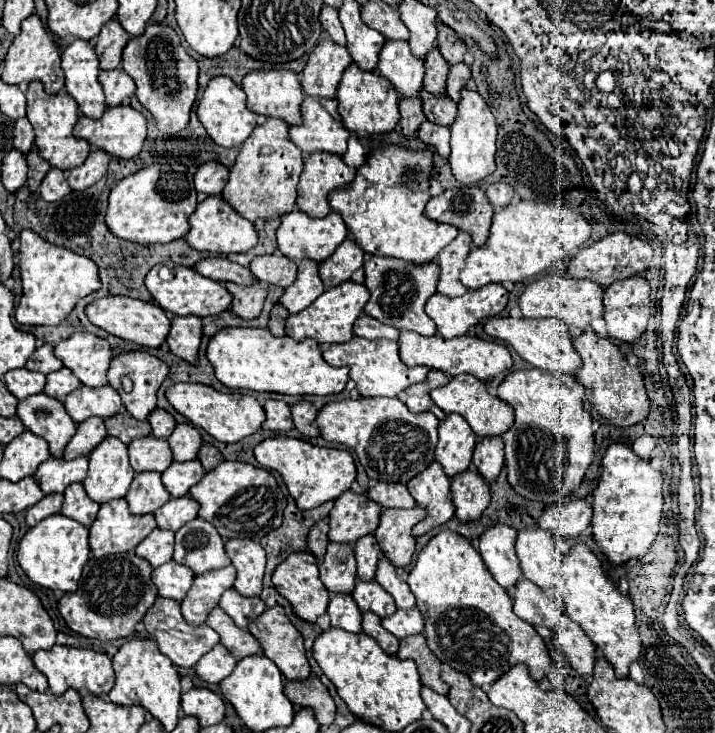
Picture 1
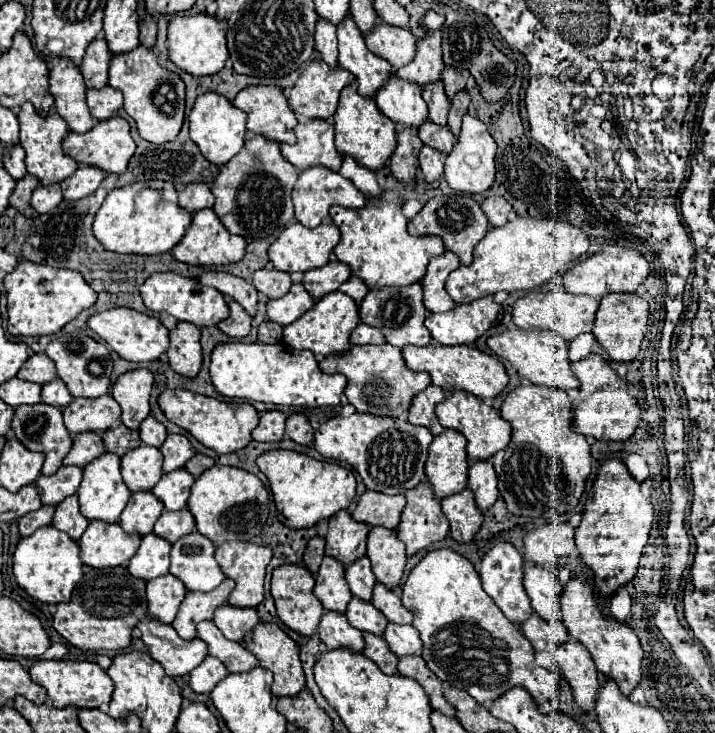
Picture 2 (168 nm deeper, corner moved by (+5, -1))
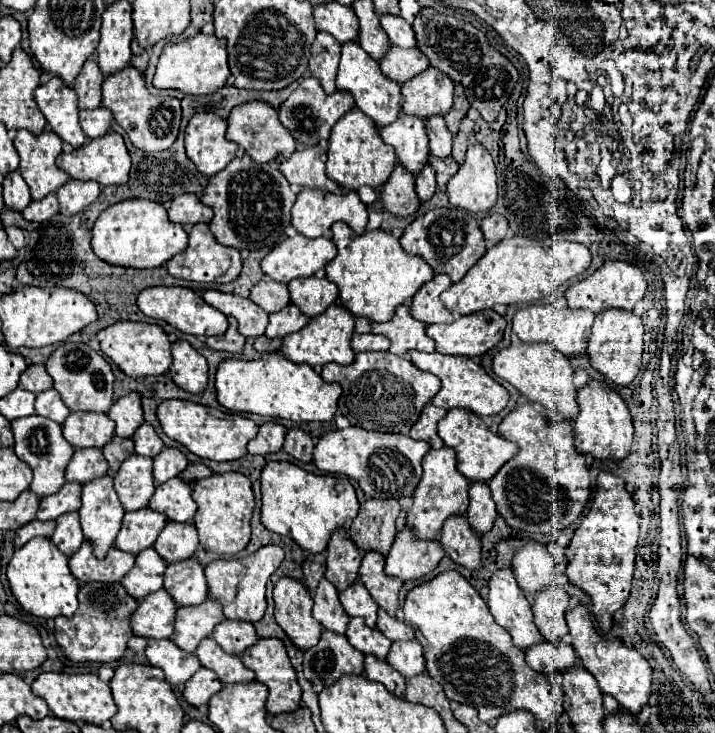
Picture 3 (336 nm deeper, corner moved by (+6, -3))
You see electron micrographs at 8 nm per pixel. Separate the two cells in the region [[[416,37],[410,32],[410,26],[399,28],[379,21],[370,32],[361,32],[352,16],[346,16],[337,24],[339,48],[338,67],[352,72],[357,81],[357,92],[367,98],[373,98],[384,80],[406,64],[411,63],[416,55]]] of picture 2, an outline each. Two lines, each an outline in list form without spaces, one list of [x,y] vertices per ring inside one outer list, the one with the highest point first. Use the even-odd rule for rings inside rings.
[[[346,16],[337,24],[339,48],[338,67],[352,72],[357,81],[357,92],[373,98],[384,80],[394,72],[387,60],[368,51],[361,32],[352,16]]]
[[[379,21],[370,32],[363,33],[368,51],[381,56],[398,70],[411,63],[416,55],[416,37],[410,32],[410,26],[399,28]]]

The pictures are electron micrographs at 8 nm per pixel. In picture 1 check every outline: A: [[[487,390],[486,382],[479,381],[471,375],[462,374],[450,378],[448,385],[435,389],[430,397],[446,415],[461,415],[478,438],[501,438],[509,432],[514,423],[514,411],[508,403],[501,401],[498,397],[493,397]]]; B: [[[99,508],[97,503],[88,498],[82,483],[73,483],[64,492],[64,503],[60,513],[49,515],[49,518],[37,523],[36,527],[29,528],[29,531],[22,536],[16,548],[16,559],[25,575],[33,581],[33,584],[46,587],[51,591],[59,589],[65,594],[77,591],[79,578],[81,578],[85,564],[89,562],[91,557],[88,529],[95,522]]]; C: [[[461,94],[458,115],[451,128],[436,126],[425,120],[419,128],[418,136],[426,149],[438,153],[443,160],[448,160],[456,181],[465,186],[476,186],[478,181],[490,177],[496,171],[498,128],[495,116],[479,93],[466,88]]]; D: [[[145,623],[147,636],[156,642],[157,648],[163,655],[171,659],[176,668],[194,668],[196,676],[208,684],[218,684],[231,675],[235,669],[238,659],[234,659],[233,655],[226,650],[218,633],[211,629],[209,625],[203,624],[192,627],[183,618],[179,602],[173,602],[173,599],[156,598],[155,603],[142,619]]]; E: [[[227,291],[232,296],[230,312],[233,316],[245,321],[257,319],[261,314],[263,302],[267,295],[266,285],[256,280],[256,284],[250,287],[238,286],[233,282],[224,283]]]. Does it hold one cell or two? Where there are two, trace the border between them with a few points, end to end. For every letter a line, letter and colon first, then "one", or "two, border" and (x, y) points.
A: one
B: two, border (60, 511), (73, 519), (87, 529)
C: two, border (450, 128), (449, 144), (448, 160)
D: two, border (219, 642), (205, 654), (194, 667)
E: one

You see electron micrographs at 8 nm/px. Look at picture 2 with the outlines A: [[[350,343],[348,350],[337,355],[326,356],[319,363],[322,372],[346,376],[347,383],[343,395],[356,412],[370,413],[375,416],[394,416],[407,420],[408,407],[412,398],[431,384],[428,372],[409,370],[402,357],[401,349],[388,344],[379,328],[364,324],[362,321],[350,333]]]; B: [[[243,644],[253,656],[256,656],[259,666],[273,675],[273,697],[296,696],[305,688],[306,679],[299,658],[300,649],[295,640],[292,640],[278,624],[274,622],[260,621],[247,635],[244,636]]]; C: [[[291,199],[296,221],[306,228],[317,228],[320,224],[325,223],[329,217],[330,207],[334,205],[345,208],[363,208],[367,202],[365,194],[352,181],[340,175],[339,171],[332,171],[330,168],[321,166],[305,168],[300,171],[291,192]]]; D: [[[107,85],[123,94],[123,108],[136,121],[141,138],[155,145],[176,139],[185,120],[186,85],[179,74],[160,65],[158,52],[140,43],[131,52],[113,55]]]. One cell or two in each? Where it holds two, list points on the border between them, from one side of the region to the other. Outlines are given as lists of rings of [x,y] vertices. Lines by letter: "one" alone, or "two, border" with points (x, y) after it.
A: two, border (386, 342), (381, 344), (351, 345)
B: one
C: one
D: one

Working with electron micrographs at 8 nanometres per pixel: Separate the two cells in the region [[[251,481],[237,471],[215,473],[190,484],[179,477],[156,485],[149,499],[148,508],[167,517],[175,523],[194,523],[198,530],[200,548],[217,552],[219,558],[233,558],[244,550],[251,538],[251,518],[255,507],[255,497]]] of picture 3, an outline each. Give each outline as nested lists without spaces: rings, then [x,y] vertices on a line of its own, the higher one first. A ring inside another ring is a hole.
[[[237,471],[215,473],[192,484],[192,498],[198,509],[194,516],[194,526],[198,530],[200,548],[217,552],[219,558],[233,558],[244,550],[251,538],[251,518],[255,507],[255,497],[251,481]]]
[[[179,477],[156,485],[149,499],[148,508],[175,523],[192,523],[198,506],[192,498],[192,484],[182,482]]]

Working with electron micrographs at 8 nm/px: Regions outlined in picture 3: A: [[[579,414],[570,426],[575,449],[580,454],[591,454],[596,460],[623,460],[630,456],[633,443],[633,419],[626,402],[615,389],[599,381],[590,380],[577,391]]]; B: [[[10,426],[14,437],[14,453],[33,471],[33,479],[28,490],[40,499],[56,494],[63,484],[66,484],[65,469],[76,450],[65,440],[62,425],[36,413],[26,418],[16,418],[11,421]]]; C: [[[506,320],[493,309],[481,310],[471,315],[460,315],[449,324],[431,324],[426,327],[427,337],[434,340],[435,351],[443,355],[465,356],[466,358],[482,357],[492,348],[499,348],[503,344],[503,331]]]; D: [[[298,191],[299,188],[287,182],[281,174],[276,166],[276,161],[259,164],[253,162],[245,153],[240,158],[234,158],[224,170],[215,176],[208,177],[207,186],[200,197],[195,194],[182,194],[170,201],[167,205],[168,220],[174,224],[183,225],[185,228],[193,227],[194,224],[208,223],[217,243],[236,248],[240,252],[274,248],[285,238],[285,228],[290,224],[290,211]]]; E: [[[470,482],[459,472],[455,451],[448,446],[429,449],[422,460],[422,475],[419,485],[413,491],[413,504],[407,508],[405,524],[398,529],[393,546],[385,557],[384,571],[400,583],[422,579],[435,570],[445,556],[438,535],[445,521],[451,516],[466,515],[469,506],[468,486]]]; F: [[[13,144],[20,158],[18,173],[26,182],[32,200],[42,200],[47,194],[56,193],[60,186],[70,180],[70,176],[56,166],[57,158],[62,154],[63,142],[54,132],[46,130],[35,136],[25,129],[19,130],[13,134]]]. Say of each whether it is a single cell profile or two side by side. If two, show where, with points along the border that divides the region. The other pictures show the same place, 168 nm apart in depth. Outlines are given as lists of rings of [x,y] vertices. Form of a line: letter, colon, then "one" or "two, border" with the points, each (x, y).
A: one
B: one
C: one
D: two, border (200, 197), (199, 200), (207, 205), (213, 213), (207, 222)
E: two, border (403, 526), (408, 528), (418, 539), (437, 539)
F: one

